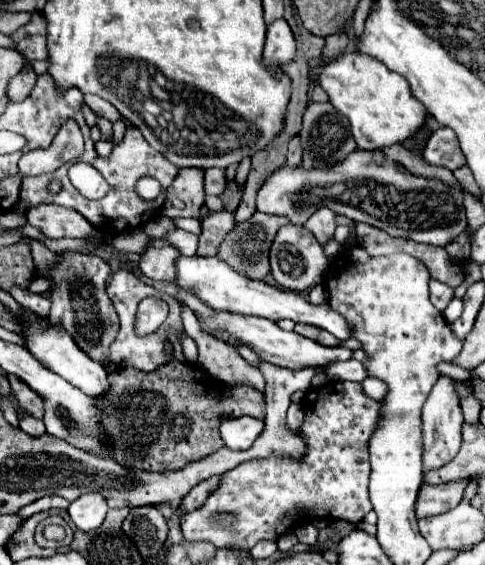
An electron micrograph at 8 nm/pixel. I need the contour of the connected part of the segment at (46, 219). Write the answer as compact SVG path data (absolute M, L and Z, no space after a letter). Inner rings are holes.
M37 205L27 211L27 221L51 239L89 237L93 225L73 209L61 205Z

